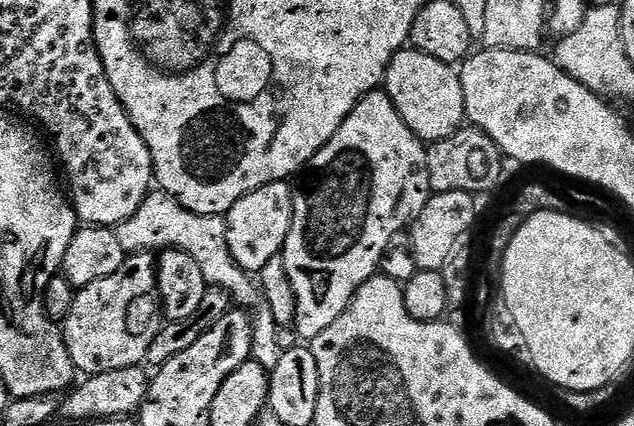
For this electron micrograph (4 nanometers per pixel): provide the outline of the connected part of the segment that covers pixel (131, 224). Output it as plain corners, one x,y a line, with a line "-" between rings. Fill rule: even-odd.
150,191
145,194
143,203
115,232
119,244
126,255
131,253
147,253
163,249
187,251
199,268
203,270
206,286
214,285
229,294
232,304
246,310
253,319
253,338
251,339
251,357
258,361
264,369
272,370
279,363
283,352
279,327
275,323
275,315
271,315
271,307
267,307
267,299
262,297
260,288
254,278
238,267
231,255
231,247
227,247
227,223
222,215
195,215
195,211
187,211
164,191

